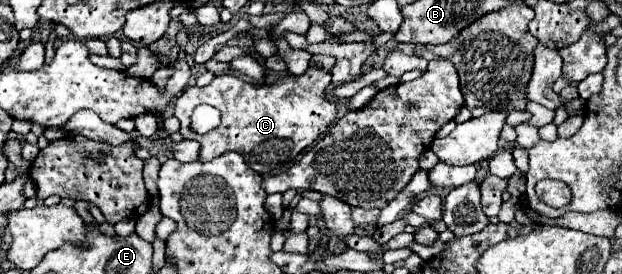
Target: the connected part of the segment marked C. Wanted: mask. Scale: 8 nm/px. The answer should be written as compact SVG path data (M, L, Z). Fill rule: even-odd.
M310 66L302 76L280 76L270 84L252 84L238 74L220 74L206 88L186 88L174 100L174 116L180 120L180 134L200 142L200 162L214 160L228 150L236 150L246 158L246 164L266 176L296 160L326 128L336 120L334 102L326 100L330 74L322 68ZM198 104L216 106L222 112L222 122L216 130L200 136L190 130L190 112Z

